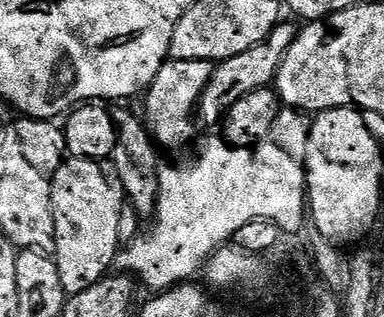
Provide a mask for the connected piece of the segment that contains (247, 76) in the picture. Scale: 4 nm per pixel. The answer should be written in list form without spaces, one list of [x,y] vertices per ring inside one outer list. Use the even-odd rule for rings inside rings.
[[[278,22],[271,30],[271,34],[267,38],[263,38],[263,42],[251,46],[251,50],[243,50],[243,54],[222,60],[214,67],[211,78],[201,95],[201,101],[197,104],[196,115],[199,117],[200,123],[202,120],[205,124],[220,125],[231,110],[231,106],[235,106],[235,102],[239,102],[239,98],[260,88],[270,87],[276,81],[281,59],[285,57],[291,42],[298,34],[296,27],[292,28],[291,25],[285,23]]]

